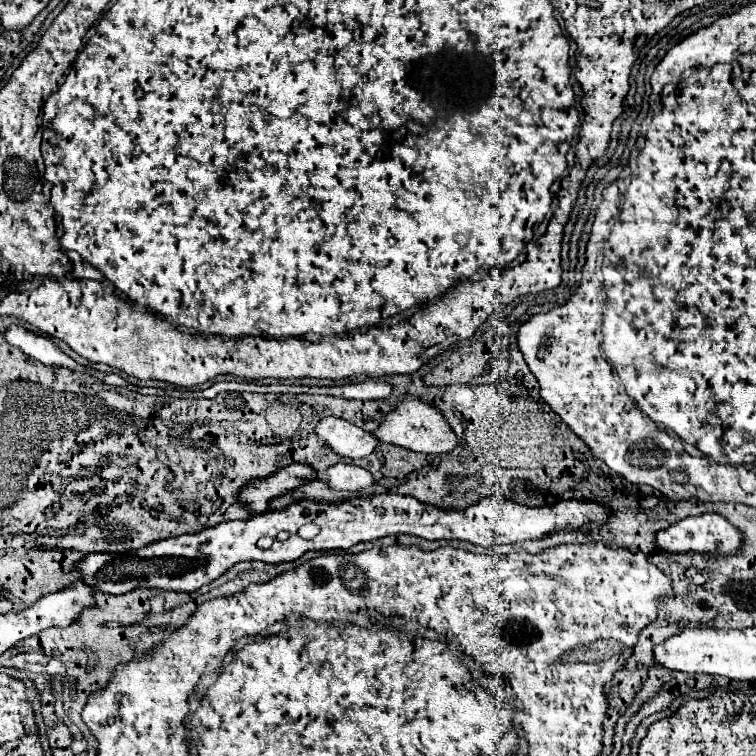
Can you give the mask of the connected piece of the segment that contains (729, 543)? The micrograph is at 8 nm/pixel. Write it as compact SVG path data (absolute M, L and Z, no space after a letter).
M718 514L684 518L678 524L658 532L656 544L666 552L738 552L742 536L728 520Z

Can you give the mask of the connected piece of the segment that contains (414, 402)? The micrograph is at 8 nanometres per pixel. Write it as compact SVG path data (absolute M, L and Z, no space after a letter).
M406 394L394 408L394 412L386 412L380 420L378 430L374 432L374 438L386 444L396 444L402 448L408 448L412 452L424 452L424 454L444 454L450 452L456 446L456 434L452 432L448 420L442 416L442 412L428 404L422 402L416 396Z

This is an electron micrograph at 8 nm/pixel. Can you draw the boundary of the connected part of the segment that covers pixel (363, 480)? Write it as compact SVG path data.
M336 464L326 470L324 478L328 478L330 488L350 490L350 492L356 492L372 484L372 474L354 464Z

